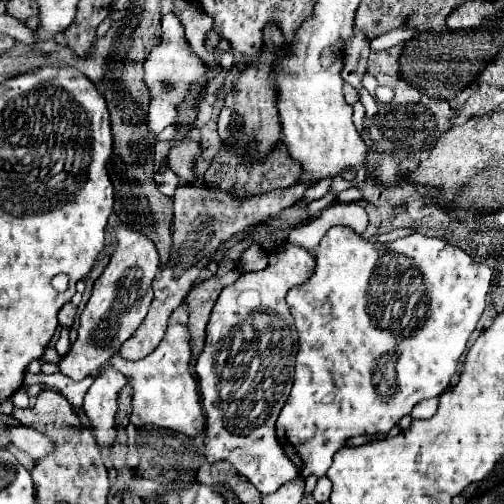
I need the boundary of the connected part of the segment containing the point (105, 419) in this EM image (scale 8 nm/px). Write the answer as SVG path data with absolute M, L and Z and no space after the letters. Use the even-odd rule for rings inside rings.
M107 367L89 387L85 401L83 401L83 413L87 415L97 443L105 449L105 453L111 453L111 447L115 445L117 439L117 399L121 389L127 385L127 379Z

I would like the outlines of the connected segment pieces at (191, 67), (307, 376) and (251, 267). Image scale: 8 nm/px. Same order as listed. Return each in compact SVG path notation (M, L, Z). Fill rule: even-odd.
M165 13L161 17L161 39L153 47L149 59L145 61L145 81L151 93L151 105L149 105L149 119L147 129L153 135L159 135L165 127L173 125L177 119L177 105L185 99L191 83L207 73L207 65L195 57L191 47L185 39L185 29L175 13Z
M335 227L335 229L327 231L327 237L323 237L323 241L319 243L319 249L315 249L315 259L317 259L317 267L315 267L315 273L311 275L311 279L305 285L291 289L287 293L287 305L289 305L289 311L295 319L295 327L299 333L299 351L297 351L297 363L295 363L293 389L277 419L279 421L277 439L279 439L281 447L285 449L287 457L299 469L299 475L303 479L307 479L309 475L325 477L333 455L337 453L337 449L341 449L347 443L347 439L357 437L357 435L389 433L389 429L395 427L401 421L401 417L409 415L419 401L439 397L449 387L449 381L457 371L457 361L465 351L467 339L473 333L473 329L485 309L485 299L487 299L489 283L491 283L491 269L485 263L475 263L457 245L451 245L439 237L425 237L421 233L413 233L413 235L397 239L389 245L381 245L381 243L371 243L371 241L361 239L357 233L353 233L347 227Z
M251 245L249 251L243 253L241 257L241 269L243 273L249 273L249 271L261 271L267 267L267 255L261 251L259 245Z

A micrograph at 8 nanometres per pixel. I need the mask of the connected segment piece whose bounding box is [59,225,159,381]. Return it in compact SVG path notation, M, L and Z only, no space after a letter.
M119 225L117 247L111 255L111 261L101 277L95 281L91 299L81 313L79 337L71 345L67 355L59 361L59 371L63 375L71 377L73 381L81 381L103 363L107 363L115 353L119 353L119 347L137 331L147 315L147 309L153 301L151 281L157 269L159 257L153 241L125 225Z

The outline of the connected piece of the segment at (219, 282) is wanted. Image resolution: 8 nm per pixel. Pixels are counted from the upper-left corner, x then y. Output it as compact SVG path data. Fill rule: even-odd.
M229 271L223 277L209 277L207 281L195 283L189 291L189 295L185 297L185 305L189 307L189 335L191 335L191 349L193 349L193 357L197 357L197 353L203 349L205 343L205 327L209 321L209 313L221 293L223 287L231 285L237 277L241 275L241 271Z

